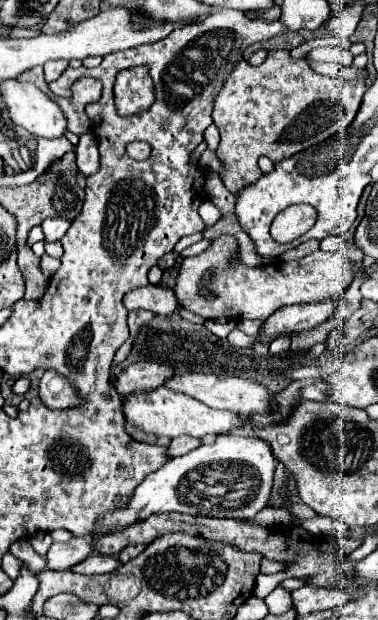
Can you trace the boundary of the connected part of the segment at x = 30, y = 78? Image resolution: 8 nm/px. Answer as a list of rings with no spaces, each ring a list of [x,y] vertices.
[[[36,66],[36,68],[28,70],[28,72],[22,74],[18,80],[22,80],[22,82],[32,82],[32,84],[36,84],[42,92],[46,92],[50,98],[54,96],[54,94],[50,92],[50,88],[48,88],[48,82],[44,80],[44,70],[42,70],[42,66]]]

